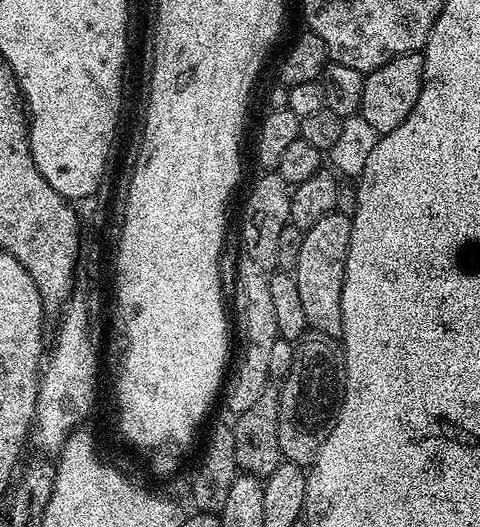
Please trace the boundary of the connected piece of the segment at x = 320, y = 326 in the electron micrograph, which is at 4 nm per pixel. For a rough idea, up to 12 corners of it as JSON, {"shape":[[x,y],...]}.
{"shape":[[350,214],[304,230],[295,276],[309,329],[340,338]]}

